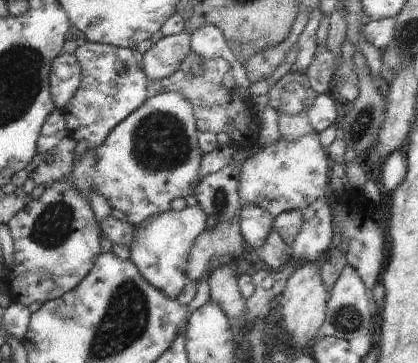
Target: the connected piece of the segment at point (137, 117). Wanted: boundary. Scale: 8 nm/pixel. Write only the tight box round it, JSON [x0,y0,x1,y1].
[25,92,204,227]

